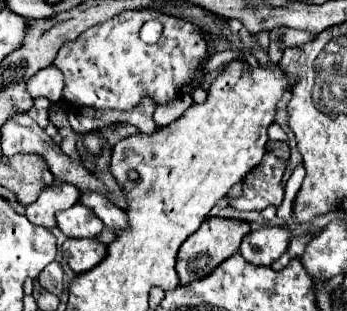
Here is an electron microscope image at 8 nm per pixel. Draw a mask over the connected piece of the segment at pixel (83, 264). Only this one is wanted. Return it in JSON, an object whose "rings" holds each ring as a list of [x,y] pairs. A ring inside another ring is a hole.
{"rings":[[[67,238],[61,244],[61,250],[63,250],[63,256],[67,258],[69,268],[75,274],[83,274],[83,272],[91,270],[107,254],[107,246],[103,242],[99,242],[97,238],[79,238],[79,240]]]}

